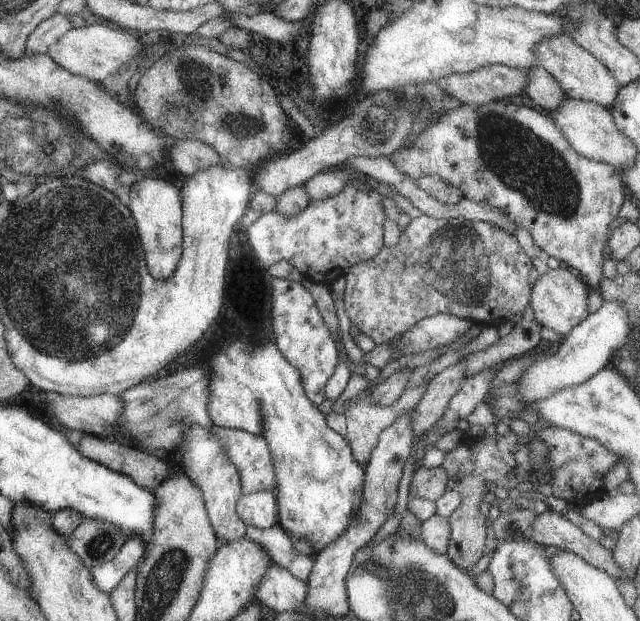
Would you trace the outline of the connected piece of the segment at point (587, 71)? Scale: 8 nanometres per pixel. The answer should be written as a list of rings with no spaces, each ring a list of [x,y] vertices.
[[[565,33],[545,38],[535,48],[535,61],[537,66],[550,72],[563,89],[566,97],[596,103],[601,107],[611,108],[620,91],[620,84],[616,78],[595,56],[579,47],[571,37]]]

